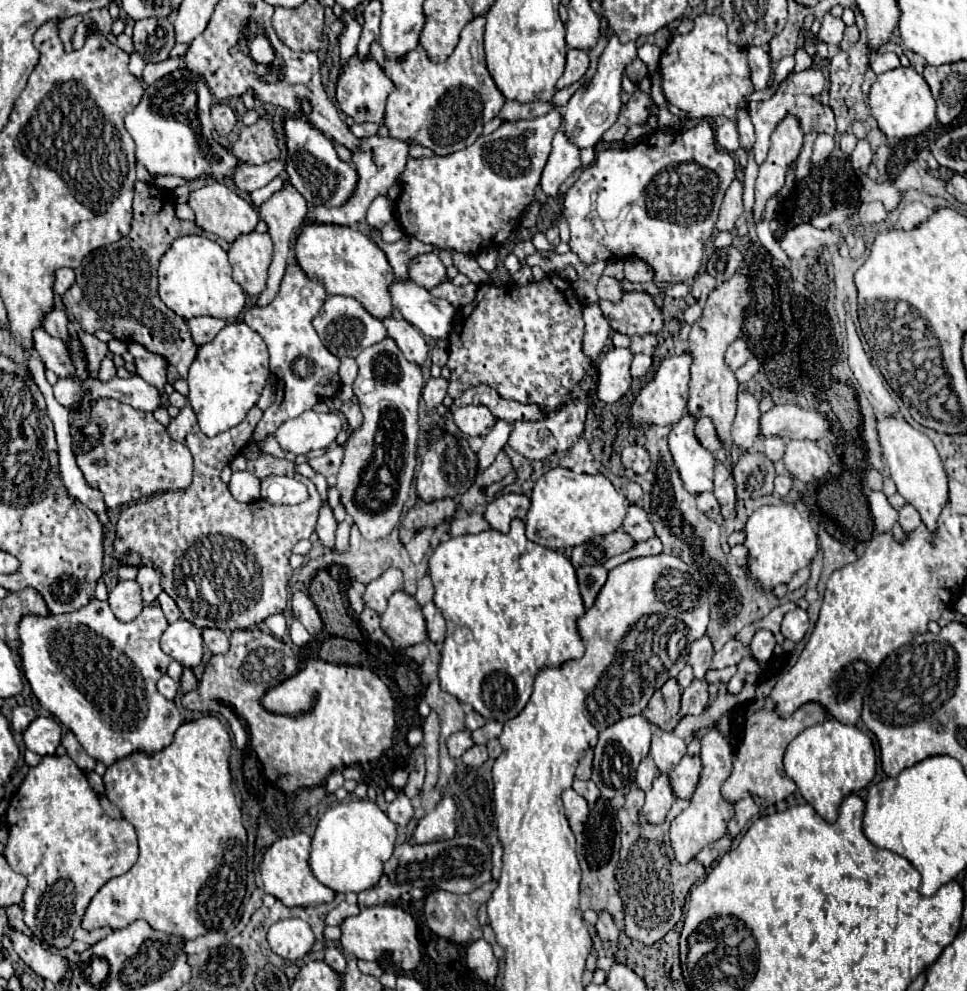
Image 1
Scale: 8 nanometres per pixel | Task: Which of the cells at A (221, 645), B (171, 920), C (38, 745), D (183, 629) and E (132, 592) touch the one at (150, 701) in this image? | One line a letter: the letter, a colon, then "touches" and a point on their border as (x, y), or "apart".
A: apart
B: touches (147, 754)
C: touches (56, 719)
D: touches (160, 645)
E: touches (121, 620)

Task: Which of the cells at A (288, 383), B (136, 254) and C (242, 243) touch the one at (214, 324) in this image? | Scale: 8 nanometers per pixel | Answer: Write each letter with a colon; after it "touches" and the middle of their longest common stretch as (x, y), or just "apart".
A: apart
B: touches (191, 334)
C: apart

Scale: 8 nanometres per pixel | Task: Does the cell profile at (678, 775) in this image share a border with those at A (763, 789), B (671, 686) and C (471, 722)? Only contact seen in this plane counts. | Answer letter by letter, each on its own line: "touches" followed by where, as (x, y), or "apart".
A: apart
B: apart
C: apart

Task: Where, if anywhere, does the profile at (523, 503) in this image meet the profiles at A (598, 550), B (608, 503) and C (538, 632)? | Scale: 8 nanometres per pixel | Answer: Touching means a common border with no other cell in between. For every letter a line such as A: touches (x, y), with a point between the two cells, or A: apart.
A: apart
B: touches (529, 508)
C: touches (509, 526)

